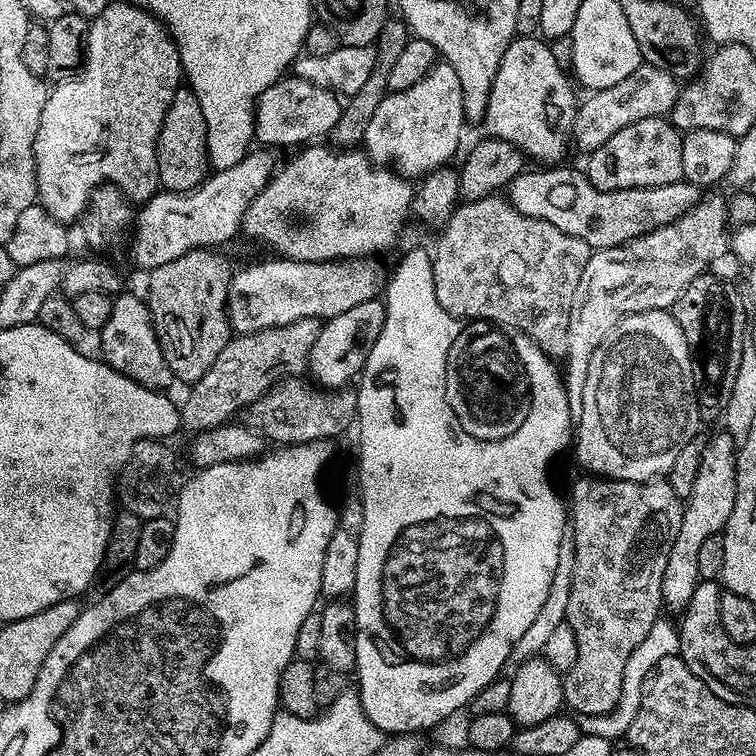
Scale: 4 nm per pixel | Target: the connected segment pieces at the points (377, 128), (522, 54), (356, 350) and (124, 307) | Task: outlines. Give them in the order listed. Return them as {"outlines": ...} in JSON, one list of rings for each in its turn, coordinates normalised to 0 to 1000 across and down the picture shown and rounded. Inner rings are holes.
{"outlines":[[[[577,110],[567,114],[517,122],[505,130],[484,168],[479,196],[499,220],[512,220],[529,233],[546,235],[570,230],[589,221],[608,196],[608,179],[616,171],[614,142],[601,127],[599,111]]],[[[684,46],[669,63],[649,114],[638,160],[646,172],[644,179],[675,188],[700,213],[710,212],[714,216],[710,218],[739,218],[751,196],[754,201],[753,185],[765,139],[755,110],[753,97],[738,87],[726,60],[713,46]]],[[[499,393],[487,396],[484,399],[478,399],[462,410],[447,415],[439,421],[433,422],[425,434],[423,442],[418,448],[418,454],[407,471],[406,488],[409,496],[414,496],[414,504],[427,515],[443,516],[454,515],[459,512],[459,508],[464,501],[466,504],[476,495],[481,488],[484,474],[488,471],[489,463],[493,462],[495,452],[500,450],[500,442],[504,439],[505,431],[509,429],[509,407],[508,399]]],[[[180,392],[152,393],[146,426],[134,434],[135,471],[140,480],[153,492],[187,508],[190,513],[202,516],[221,515],[222,507],[229,507],[228,492],[220,484],[220,474],[214,468],[212,450],[201,430],[201,417],[194,401]]]]}

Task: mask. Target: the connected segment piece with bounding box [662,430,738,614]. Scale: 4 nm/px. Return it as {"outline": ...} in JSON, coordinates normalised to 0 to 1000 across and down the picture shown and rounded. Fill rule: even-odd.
{"outline":[[[948,571],[948,577],[935,578],[922,631],[918,632],[905,667],[902,696],[897,701],[897,712],[892,712],[892,722],[886,722],[886,738],[881,738],[881,759],[876,759],[876,799],[882,808],[885,804],[893,812],[903,811],[905,803],[926,772],[923,726],[929,724],[929,717],[934,717],[934,712],[956,705],[963,694],[966,675],[971,675],[976,587],[962,571]]]}

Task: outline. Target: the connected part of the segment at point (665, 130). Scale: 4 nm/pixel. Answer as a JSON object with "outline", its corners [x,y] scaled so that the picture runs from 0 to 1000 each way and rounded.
{"outline":[[[874,155],[851,156],[817,172],[776,208],[778,239],[794,254],[824,249],[864,249],[896,242],[902,234],[902,180],[893,164]]]}

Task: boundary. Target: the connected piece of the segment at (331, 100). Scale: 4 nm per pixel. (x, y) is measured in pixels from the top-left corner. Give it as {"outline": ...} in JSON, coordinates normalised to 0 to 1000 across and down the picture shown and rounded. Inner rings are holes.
{"outline":[[[388,98],[370,102],[339,130],[335,148],[337,187],[357,196],[369,196],[396,194],[430,184],[438,179],[454,146],[454,136],[444,131],[446,123],[435,116],[423,115]]]}

